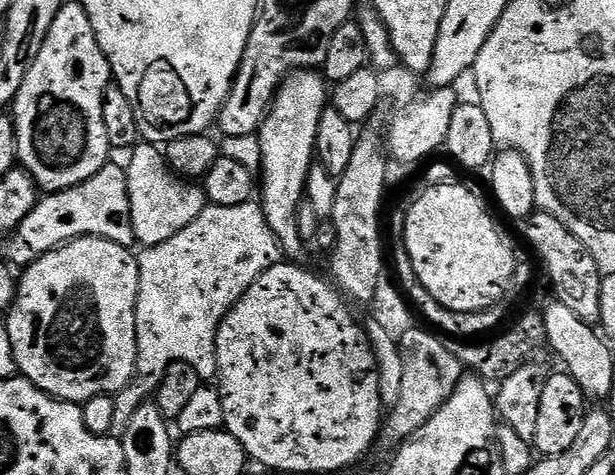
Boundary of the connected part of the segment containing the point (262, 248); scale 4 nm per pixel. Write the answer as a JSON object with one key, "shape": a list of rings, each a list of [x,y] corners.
{"shape":[[[257,203],[240,205],[239,207],[219,207],[218,205],[207,204],[202,213],[193,222],[183,227],[181,231],[171,236],[166,242],[149,248],[142,248],[140,251],[142,253],[139,253],[137,257],[137,266],[139,267],[139,295],[137,296],[137,372],[133,375],[132,383],[112,398],[113,421],[118,427],[129,425],[131,423],[131,415],[135,415],[135,411],[139,411],[139,407],[146,404],[156,394],[159,383],[163,379],[167,367],[171,367],[171,363],[182,361],[191,367],[195,367],[195,371],[199,371],[202,382],[209,383],[216,378],[217,332],[223,323],[223,319],[233,310],[239,298],[251,287],[251,283],[255,283],[255,279],[259,279],[259,275],[263,275],[263,271],[267,271],[271,266],[278,264],[283,257],[281,243],[277,240],[275,231],[267,223],[264,209]]]}

